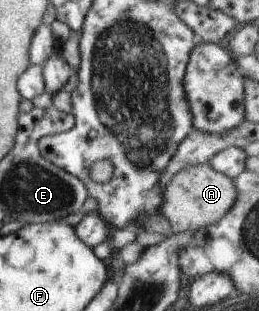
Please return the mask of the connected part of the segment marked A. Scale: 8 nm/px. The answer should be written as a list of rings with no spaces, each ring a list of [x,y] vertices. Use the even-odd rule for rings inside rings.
[[[209,164],[195,165],[178,172],[164,188],[161,214],[171,224],[172,234],[195,231],[204,226],[217,224],[237,200],[237,188],[232,178],[217,172]]]

